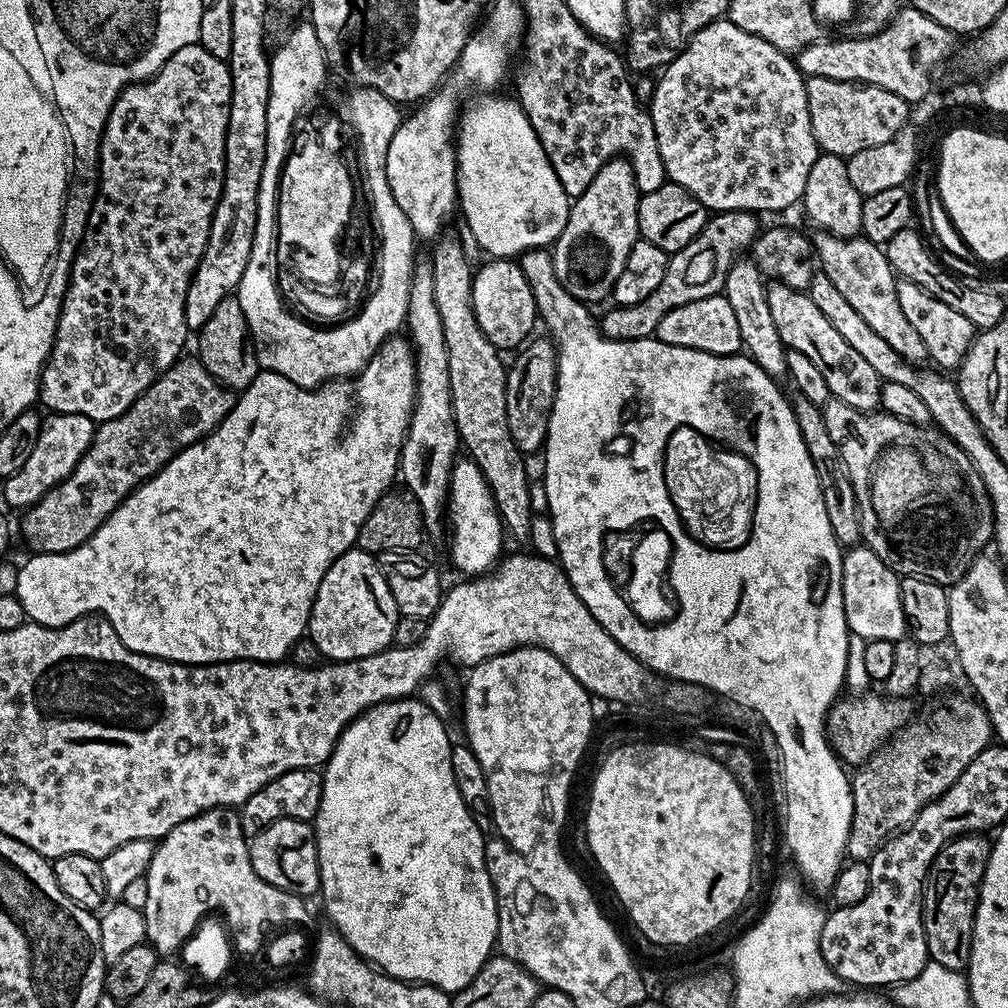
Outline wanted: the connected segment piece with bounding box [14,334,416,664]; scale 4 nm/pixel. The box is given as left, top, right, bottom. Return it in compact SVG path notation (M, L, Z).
M400 334L385 340L366 367L355 376L330 380L318 388L303 388L282 374L262 370L254 382L235 397L230 414L210 435L177 452L165 468L158 470L146 483L139 484L118 505L114 514L98 526L90 539L82 542L82 546L69 552L32 554L24 565L19 565L14 594L22 602L25 617L33 624L61 628L82 616L99 614L114 626L118 638L131 652L172 660L176 664L223 664L226 660L258 660L262 664L271 664L283 661L292 647L305 639L310 610L318 586L322 586L322 578L326 578L326 570L330 570L333 562L355 545L362 522L366 522L381 494L393 487L415 400L416 359L412 356L411 340Z

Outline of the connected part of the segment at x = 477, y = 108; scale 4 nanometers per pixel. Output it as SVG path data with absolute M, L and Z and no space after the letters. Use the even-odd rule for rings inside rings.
M484 98L463 109L458 118L458 129L454 134L456 145L456 194L458 197L458 208L464 211L464 220L468 223L468 232L476 239L476 244L487 255L492 258L516 258L521 253L528 252L532 248L547 249L555 244L557 238L562 234L562 230L568 221L568 210L570 198L566 190L562 190L562 182L558 182L558 174L554 174L554 166L546 158L546 150L542 150L542 142L538 142L538 134L534 134L534 126L530 126L530 118L522 110L520 101L515 98Z

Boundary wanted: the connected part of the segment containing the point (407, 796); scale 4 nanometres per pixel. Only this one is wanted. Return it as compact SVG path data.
M405 698L403 700L388 700L385 704L379 704L373 708L368 708L358 719L353 720L348 725L348 729L340 735L338 742L334 746L332 756L328 759L328 763L323 765L322 775L324 785L322 786L322 798L320 805L316 811L316 819L314 827L316 830L316 845L318 846L318 862L320 863L320 890L319 895L324 896L324 908L328 911L328 916L333 920L335 931L342 934L342 938L346 938L346 942L351 946L362 959L368 961L369 964L375 966L379 971L385 972L388 976L393 976L396 980L406 980L413 984L429 984L430 986L438 986L442 991L455 994L461 992L465 986L478 974L478 970L482 970L482 966L488 961L488 957L493 955L494 949L497 947L496 935L498 934L498 910L496 909L496 895L494 894L494 886L492 879L488 873L486 866L486 858L484 857L484 849L486 847L486 836L483 836L481 825L470 814L469 804L464 801L462 794L458 794L458 786L454 782L454 770L452 769L452 750L453 741L448 741L448 732L444 729L445 721L441 717L436 716L434 710L430 709L419 698Z

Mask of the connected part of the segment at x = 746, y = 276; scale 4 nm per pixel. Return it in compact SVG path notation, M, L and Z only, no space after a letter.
M751 258L733 260L730 270L726 274L722 295L734 309L743 351L767 376L771 376L777 382L783 381L788 376L786 349L778 334L778 326L774 326L774 318L770 314L766 277L757 267L755 260Z

